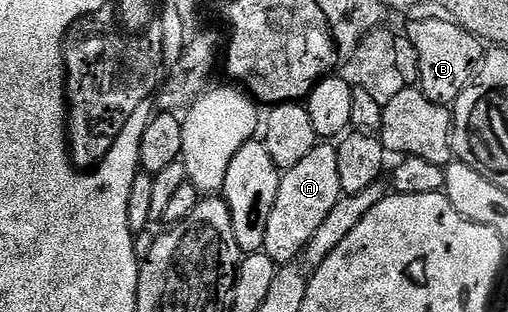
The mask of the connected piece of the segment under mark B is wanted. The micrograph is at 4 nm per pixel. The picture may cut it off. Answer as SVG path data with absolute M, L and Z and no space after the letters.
M442 19L419 20L416 24L408 26L405 36L413 42L419 55L418 87L425 94L425 98L429 98L429 102L453 106L458 102L459 95L470 86L479 67L483 65L485 44L454 20Z

